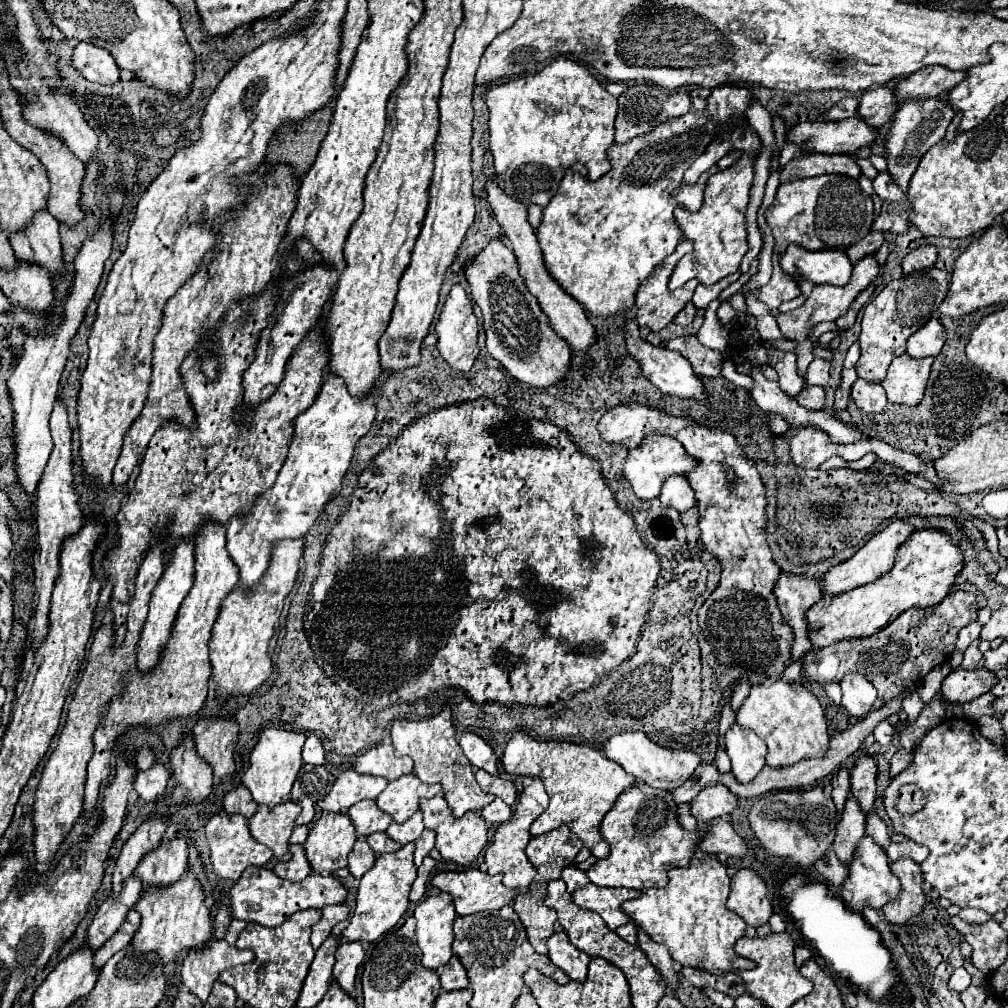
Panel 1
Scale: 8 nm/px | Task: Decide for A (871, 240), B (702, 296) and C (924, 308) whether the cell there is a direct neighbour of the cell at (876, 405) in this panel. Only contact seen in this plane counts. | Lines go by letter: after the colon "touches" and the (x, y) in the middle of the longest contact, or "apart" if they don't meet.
A: apart
B: apart
C: touches (868, 380)

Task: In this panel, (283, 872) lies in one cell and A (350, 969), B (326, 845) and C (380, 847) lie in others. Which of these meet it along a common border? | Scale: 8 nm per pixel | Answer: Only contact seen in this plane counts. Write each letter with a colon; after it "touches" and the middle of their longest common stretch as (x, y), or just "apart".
A: apart
B: touches (306, 858)
C: apart

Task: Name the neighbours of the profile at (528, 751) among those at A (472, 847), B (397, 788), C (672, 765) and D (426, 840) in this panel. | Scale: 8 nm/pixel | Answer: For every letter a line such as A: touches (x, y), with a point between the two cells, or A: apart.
A: apart
B: apart
C: touches (618, 764)
D: apart

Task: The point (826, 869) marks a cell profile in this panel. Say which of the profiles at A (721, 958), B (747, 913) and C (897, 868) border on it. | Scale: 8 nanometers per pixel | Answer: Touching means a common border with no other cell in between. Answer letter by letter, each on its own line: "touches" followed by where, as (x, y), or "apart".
A: apart
B: apart
C: apart

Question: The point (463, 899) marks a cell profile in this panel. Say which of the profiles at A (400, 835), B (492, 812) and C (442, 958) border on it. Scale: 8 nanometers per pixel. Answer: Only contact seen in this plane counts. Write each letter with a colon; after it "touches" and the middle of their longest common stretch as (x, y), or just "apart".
A: apart
B: apart
C: touches (452, 901)

